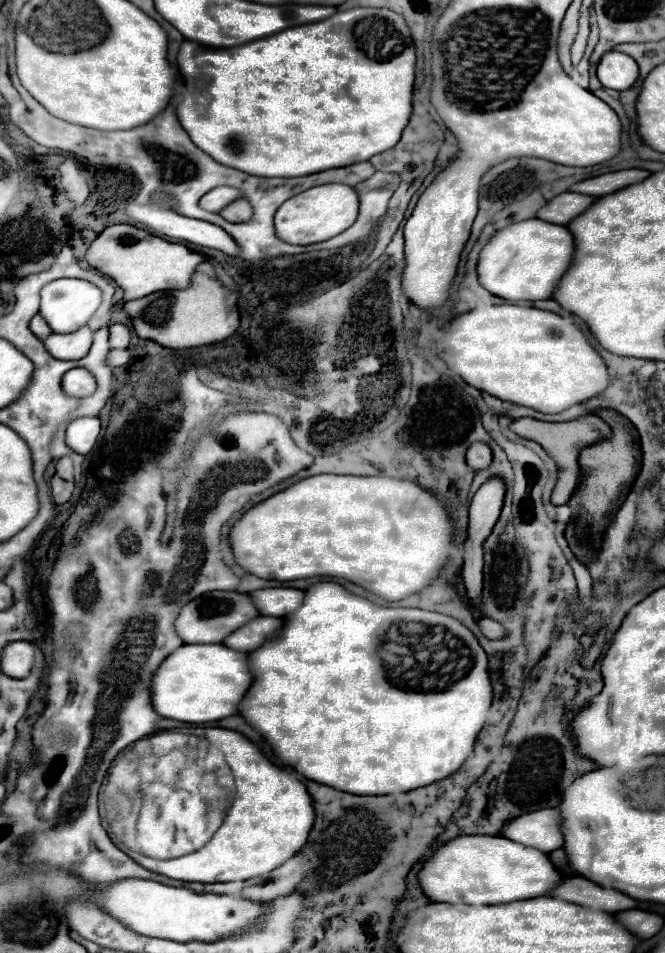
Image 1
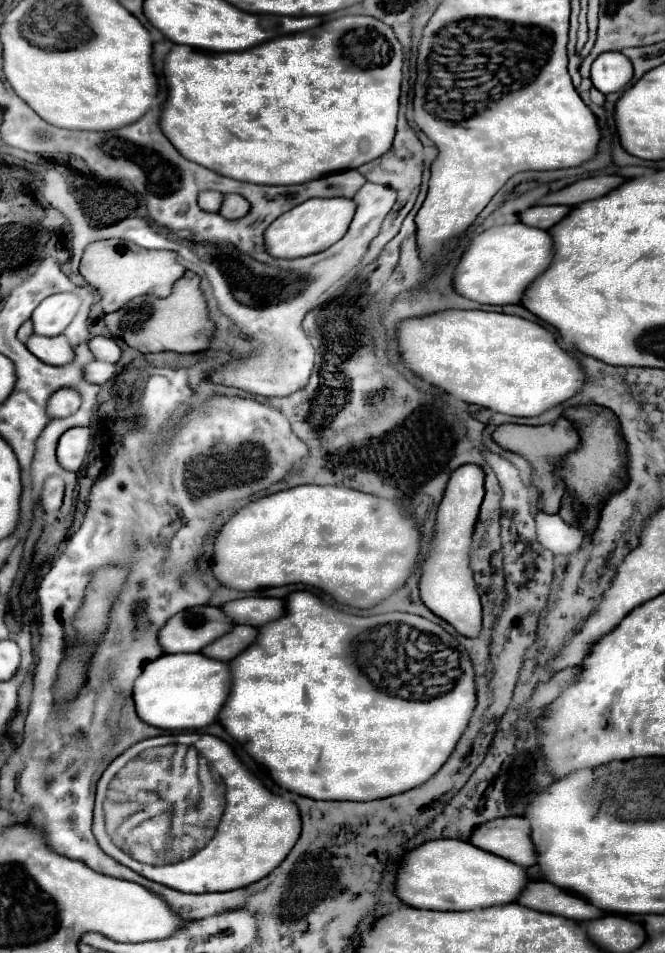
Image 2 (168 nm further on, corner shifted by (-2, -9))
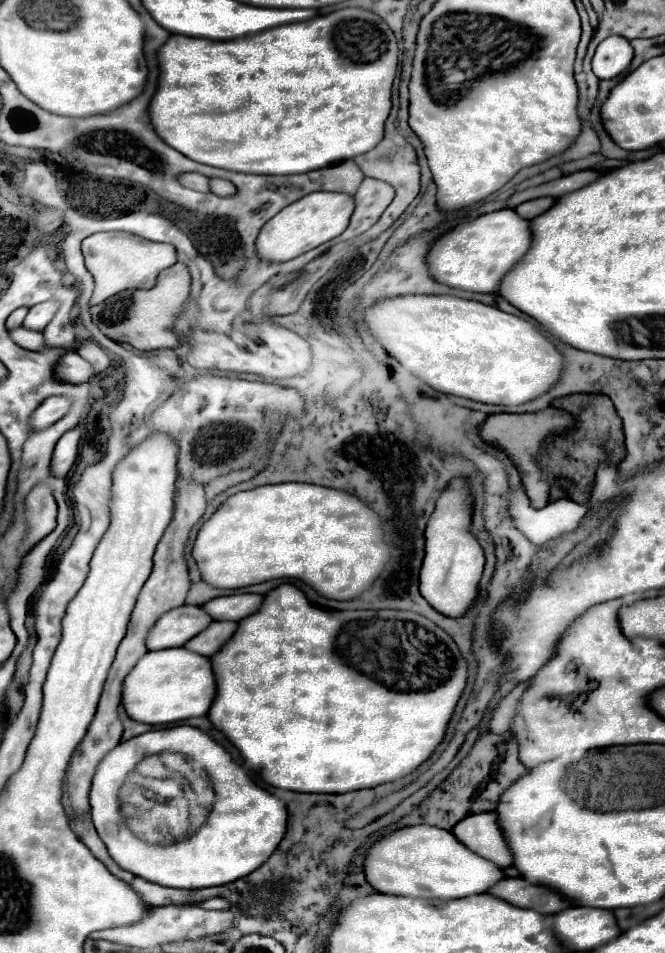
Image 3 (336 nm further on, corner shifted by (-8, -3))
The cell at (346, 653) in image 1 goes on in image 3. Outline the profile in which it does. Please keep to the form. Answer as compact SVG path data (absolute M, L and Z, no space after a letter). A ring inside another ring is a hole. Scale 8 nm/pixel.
M282 583L264 595L264 601L256 613L244 617L238 623L234 635L222 645L218 653L210 657L216 677L216 697L208 709L210 723L222 731L228 741L240 751L246 765L260 775L260 779L272 787L298 791L298 793L348 793L356 789L376 787L412 773L424 763L436 745L442 741L446 725L454 713L454 707L466 685L466 663L456 643L448 633L426 617L412 611L326 611L312 605L306 595L290 585Z

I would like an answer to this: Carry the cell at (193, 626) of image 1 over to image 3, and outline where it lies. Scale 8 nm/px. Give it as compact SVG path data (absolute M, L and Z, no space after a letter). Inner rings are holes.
M182 605L178 609L172 609L164 613L148 631L146 647L148 651L182 647L184 641L192 639L196 633L208 627L210 621L210 615L206 615L202 607L196 605Z

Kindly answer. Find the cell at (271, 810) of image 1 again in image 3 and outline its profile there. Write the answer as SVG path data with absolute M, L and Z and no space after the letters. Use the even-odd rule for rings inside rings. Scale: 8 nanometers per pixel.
M188 725L148 731L118 743L96 767L90 787L90 807L92 823L102 843L106 845L112 861L120 865L120 869L130 871L150 883L176 889L216 887L246 877L248 873L252 873L252 869L260 867L260 863L264 863L268 855L272 855L272 849L276 849L280 837L284 837L288 819L286 805L278 797L258 787L248 777L248 773L240 765L236 765L232 757L224 751L224 747L220 747L212 737ZM158 753L180 753L192 761L198 761L206 769L216 795L212 811L208 813L206 821L196 829L196 833L172 845L152 845L138 839L126 827L118 803L118 791L126 775L134 771L134 767L142 759Z

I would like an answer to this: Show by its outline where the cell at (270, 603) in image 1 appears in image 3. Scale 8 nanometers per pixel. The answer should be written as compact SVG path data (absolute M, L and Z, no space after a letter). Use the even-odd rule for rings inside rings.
M238 593L228 597L216 597L202 605L206 613L212 613L214 621L240 621L260 607L262 595Z

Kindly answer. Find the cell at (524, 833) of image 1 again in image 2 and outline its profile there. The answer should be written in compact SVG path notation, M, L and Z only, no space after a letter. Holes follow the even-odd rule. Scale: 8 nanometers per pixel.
M524 817L494 819L484 823L484 827L474 831L470 843L524 867L532 867L538 861L532 831Z

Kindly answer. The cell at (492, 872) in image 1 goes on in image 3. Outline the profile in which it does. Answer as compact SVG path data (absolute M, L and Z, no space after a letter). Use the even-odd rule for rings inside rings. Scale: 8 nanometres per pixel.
M432 825L402 827L382 837L368 849L362 869L366 881L378 893L426 899L458 899L486 893L488 885L494 885L504 877L500 867L476 857L476 853L460 845L450 831Z

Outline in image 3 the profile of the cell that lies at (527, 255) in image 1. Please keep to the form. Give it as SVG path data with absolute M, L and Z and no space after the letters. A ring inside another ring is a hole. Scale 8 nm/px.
M500 209L484 213L466 223L458 223L454 229L436 239L426 255L430 277L448 287L458 287L476 293L496 293L506 269L512 269L516 261L528 251L532 233L528 221L516 217L514 209Z

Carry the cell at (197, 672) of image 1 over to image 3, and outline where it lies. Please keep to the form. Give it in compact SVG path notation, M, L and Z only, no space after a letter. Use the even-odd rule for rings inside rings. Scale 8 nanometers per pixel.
M184 647L148 651L126 675L122 687L122 705L130 719L148 725L166 725L190 717L202 717L212 705L216 681L208 657L188 653Z

